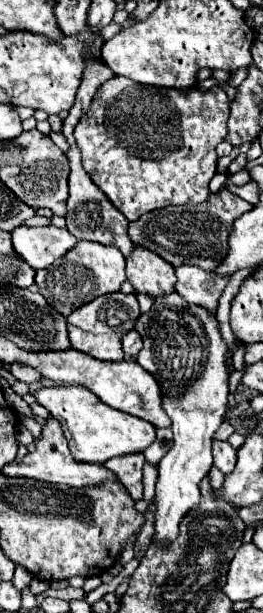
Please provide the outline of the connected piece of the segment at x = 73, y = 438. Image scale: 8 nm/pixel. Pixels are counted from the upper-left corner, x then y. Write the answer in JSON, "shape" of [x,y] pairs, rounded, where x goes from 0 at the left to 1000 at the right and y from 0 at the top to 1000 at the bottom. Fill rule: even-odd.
{"shape":[[[312,628],[167,631],[167,635],[129,638],[129,648],[228,690],[243,713],[259,716],[266,739],[281,742],[289,752],[395,755],[426,746],[525,739],[570,729],[578,719],[593,716],[593,700],[570,697],[555,687],[411,664],[342,635]]]}

